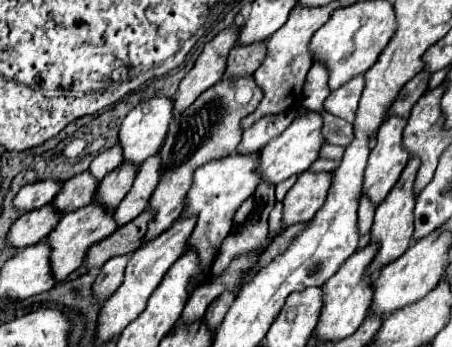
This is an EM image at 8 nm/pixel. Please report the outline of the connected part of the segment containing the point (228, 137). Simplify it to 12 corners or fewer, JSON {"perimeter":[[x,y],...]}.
{"perimeter":[[221,80],[171,122],[143,244],[181,216],[193,172],[231,156],[257,108]]}

